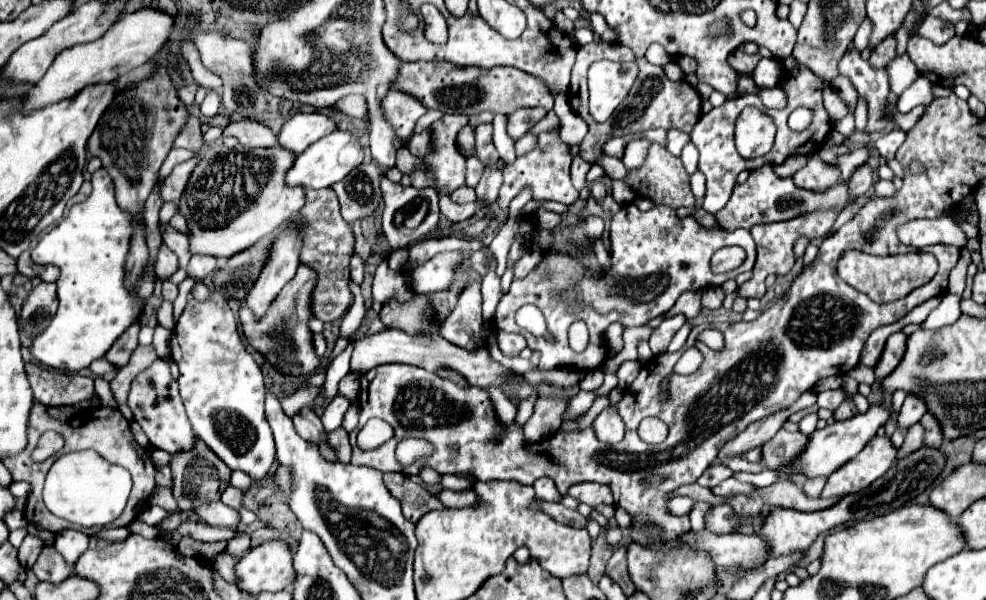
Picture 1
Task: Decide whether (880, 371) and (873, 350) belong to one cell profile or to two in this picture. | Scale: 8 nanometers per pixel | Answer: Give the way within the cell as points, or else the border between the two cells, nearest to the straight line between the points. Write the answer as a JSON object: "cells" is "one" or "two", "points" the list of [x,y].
{"cells":"two","points":[[874,370],[877,367],[877,363],[881,360],[887,339],[893,333],[903,330]]}

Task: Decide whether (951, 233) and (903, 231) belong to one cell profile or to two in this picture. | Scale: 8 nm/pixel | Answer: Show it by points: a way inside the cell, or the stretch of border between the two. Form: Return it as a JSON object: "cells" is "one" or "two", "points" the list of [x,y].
{"cells":"one","points":[[915,229]]}

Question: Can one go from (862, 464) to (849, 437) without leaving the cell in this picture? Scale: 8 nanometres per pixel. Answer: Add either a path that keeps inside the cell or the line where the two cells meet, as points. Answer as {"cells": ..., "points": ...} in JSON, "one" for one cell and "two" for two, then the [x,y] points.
{"cells":"two","points":[[835,471],[859,455],[867,446],[867,443],[870,443],[871,439],[876,436]]}

